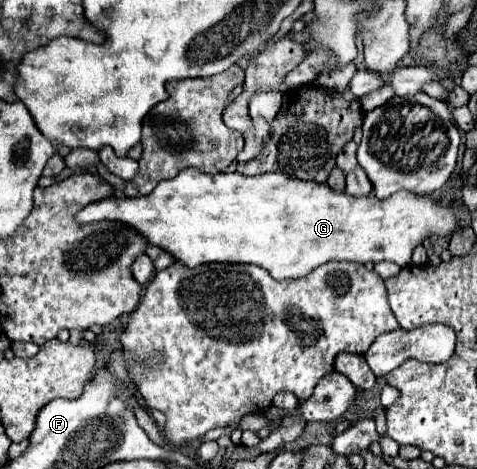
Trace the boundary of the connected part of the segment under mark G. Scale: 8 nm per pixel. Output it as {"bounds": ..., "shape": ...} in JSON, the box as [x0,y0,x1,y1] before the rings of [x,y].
{"bounds":[76,168,460,280],"shape":[[[184,168],[176,178],[170,178],[170,180],[162,180],[150,194],[146,196],[138,196],[138,198],[120,198],[120,200],[114,200],[114,196],[110,198],[104,198],[104,200],[98,200],[98,202],[92,202],[88,208],[82,208],[78,214],[76,214],[76,222],[80,224],[90,224],[90,222],[98,222],[98,220],[112,220],[112,222],[122,222],[130,228],[134,228],[140,236],[144,236],[148,240],[148,244],[152,246],[158,246],[162,248],[164,252],[168,252],[176,262],[188,266],[188,268],[194,268],[194,266],[200,266],[200,264],[212,264],[212,262],[230,262],[230,264],[256,264],[264,270],[270,272],[272,278],[276,280],[284,280],[284,278],[304,278],[306,274],[310,274],[314,268],[318,268],[320,264],[324,262],[330,262],[330,260],[350,260],[350,262],[360,262],[360,264],[366,264],[366,262],[382,262],[382,260],[388,260],[388,262],[396,262],[398,266],[410,266],[410,256],[412,256],[412,250],[422,244],[426,238],[430,236],[450,236],[454,234],[460,224],[454,216],[454,208],[448,204],[444,206],[442,202],[436,202],[432,196],[416,196],[412,192],[396,192],[384,200],[378,200],[374,198],[374,194],[368,194],[368,196],[362,196],[362,198],[354,198],[354,196],[346,196],[344,192],[332,192],[328,184],[318,184],[318,182],[304,182],[304,180],[292,180],[284,174],[262,174],[262,176],[242,176],[238,172],[234,174],[214,174],[214,176],[208,176],[196,168]]]}

